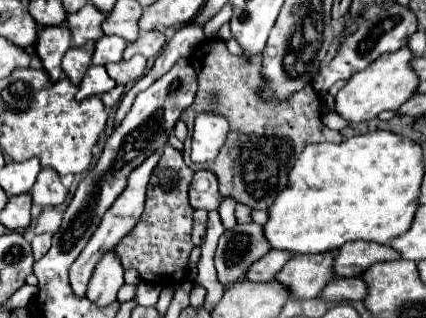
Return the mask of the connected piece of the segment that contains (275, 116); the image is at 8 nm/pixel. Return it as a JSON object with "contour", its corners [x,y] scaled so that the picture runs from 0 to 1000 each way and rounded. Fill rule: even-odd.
{"contour":[[[507,116],[507,123],[484,123],[479,135],[469,135],[460,148],[460,160],[446,173],[446,198],[465,223],[465,292],[460,292],[460,318],[427,355],[427,381],[441,387],[441,431],[432,443],[432,481],[427,487],[432,487],[432,513],[451,538],[488,531],[512,557],[516,619],[545,619],[554,638],[582,645],[587,657],[629,657],[643,638],[643,626],[653,619],[653,607],[676,588],[676,550],[681,550],[695,500],[704,494],[704,481],[714,475],[714,462],[723,450],[756,450],[756,443],[798,450],[803,443],[803,425],[793,412],[779,412],[756,387],[756,311],[728,261],[714,267],[704,286],[685,292],[676,311],[653,311],[653,305],[620,311],[620,305],[610,305],[610,280],[624,267],[624,248],[615,236],[615,173],[596,173],[596,179],[540,173],[531,154],[531,135]],[[474,349],[521,355],[535,374],[540,443],[535,443],[535,456],[521,462],[507,506],[460,519],[446,500],[446,456],[451,456],[455,368]]]}

